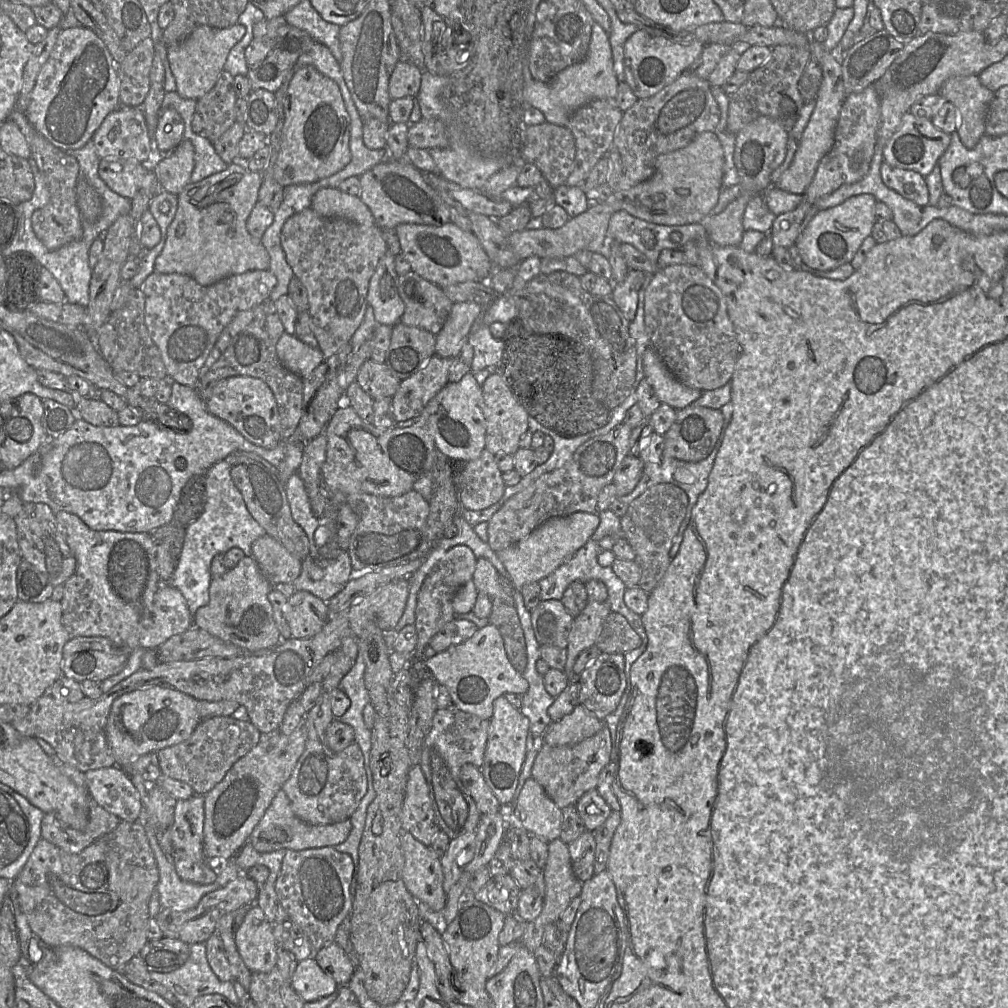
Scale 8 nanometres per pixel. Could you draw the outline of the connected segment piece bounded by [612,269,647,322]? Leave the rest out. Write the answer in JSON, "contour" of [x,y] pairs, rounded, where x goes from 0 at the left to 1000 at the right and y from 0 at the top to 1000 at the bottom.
{"contour":[[[625,267],[619,279],[608,283],[607,296],[625,319],[631,313],[633,291],[640,280],[641,272]]]}

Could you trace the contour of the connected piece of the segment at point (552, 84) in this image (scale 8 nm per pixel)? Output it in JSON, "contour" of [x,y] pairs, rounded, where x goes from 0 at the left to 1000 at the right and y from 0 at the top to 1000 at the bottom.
{"contour":[[[589,22],[581,57],[562,66],[543,81],[531,78],[522,81],[519,95],[523,104],[538,110],[542,120],[563,125],[566,113],[581,102],[590,98],[610,97],[613,83],[604,33]]]}

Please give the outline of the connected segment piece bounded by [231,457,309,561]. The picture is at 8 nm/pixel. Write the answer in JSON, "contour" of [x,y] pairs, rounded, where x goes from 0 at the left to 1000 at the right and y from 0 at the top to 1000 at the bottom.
{"contour":[[[235,453],[229,464],[229,473],[239,488],[244,503],[264,530],[279,539],[292,553],[301,557],[307,551],[306,534],[301,525],[291,516],[285,496],[283,481],[267,464],[246,453]]]}

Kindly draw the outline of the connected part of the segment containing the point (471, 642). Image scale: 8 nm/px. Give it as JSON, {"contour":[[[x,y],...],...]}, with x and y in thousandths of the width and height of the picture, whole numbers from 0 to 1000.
{"contour":[[[484,618],[465,634],[454,640],[423,653],[423,660],[428,665],[436,680],[441,681],[448,697],[456,704],[486,713],[489,708],[489,695],[502,688],[521,688],[525,679],[519,670],[507,660],[495,625]]]}

